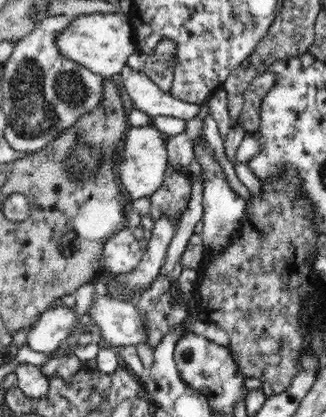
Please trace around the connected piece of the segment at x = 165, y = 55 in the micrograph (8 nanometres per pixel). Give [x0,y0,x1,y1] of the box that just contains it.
[142,39,176,91]

